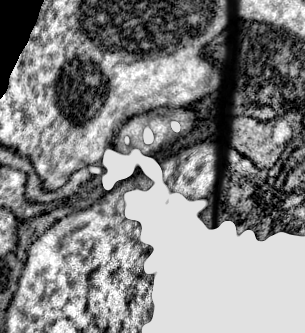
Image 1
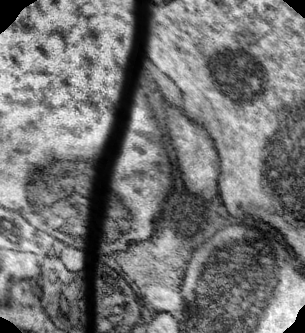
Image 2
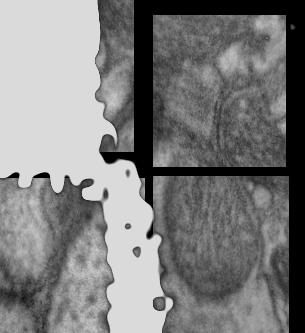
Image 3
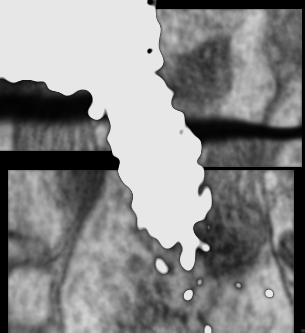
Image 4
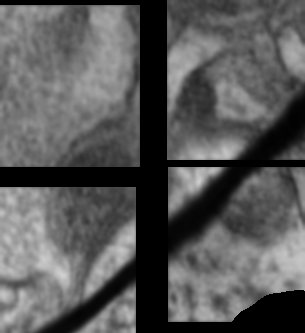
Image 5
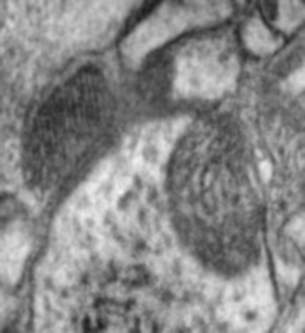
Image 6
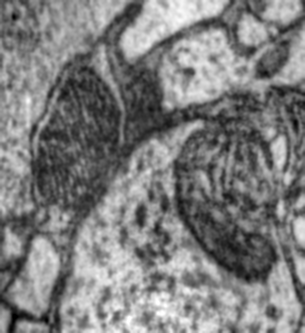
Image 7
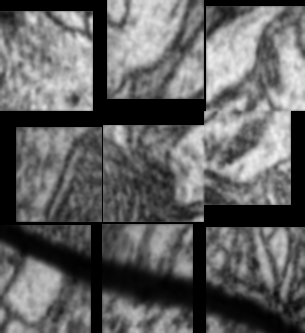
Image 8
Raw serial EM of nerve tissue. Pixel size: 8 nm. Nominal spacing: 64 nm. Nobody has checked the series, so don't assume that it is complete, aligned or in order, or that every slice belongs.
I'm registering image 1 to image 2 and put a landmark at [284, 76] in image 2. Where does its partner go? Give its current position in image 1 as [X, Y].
[77, 42]

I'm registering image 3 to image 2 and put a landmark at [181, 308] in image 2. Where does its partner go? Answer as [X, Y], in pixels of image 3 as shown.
[208, 63]

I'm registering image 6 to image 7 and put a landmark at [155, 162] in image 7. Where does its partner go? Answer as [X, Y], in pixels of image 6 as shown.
[149, 151]

